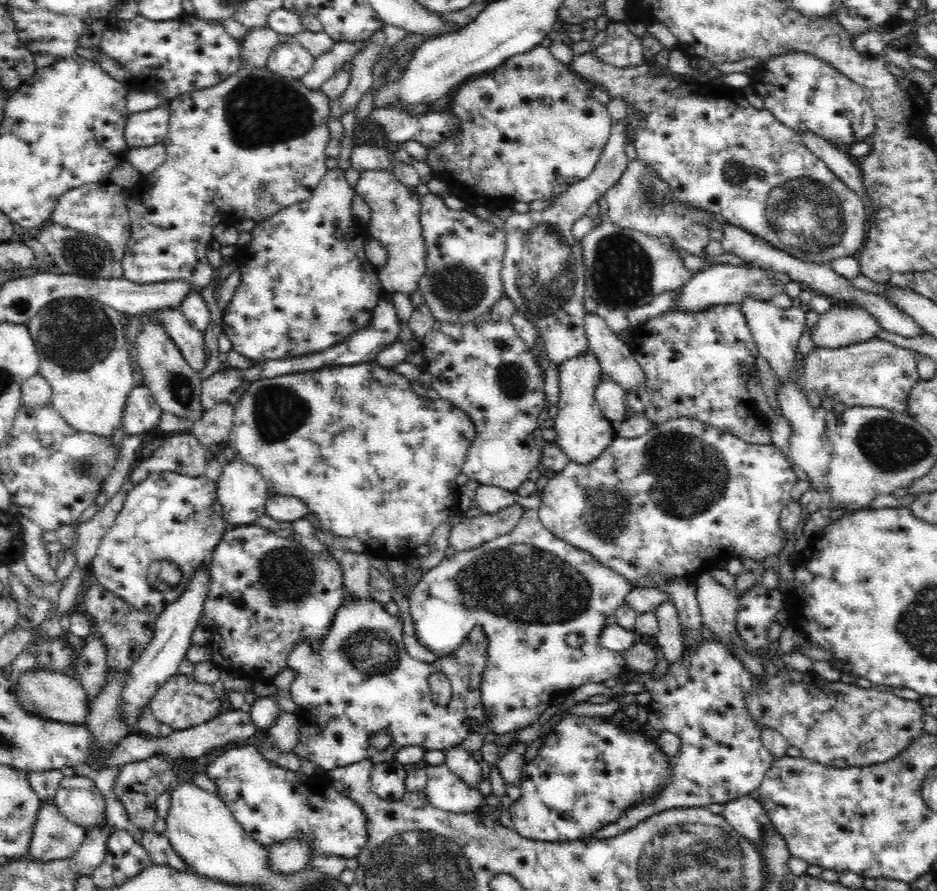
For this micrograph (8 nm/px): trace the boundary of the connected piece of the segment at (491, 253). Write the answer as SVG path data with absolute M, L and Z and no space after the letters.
M433 193L421 196L422 234L426 242L426 270L418 282L418 290L423 294L424 303L430 307L435 321L474 321L482 316L505 292L501 279L502 262L507 256L505 231L498 230L489 221L480 219L465 211L448 209L444 197Z

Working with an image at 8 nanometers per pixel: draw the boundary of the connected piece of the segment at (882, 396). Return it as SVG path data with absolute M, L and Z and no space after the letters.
M872 337L838 350L814 348L802 362L794 364L794 371L805 392L816 389L822 398L829 396L848 407L871 406L900 413L907 408L908 393L921 380L914 362L916 356L912 350Z

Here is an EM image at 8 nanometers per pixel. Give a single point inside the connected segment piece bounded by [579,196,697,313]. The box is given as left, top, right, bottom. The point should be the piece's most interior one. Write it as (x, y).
(625, 268)

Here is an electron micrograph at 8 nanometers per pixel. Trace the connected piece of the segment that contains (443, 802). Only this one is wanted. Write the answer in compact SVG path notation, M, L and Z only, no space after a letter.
M444 763L424 765L424 769L427 781L423 793L432 806L454 814L470 814L484 806L487 796L482 795L477 784L466 783Z

